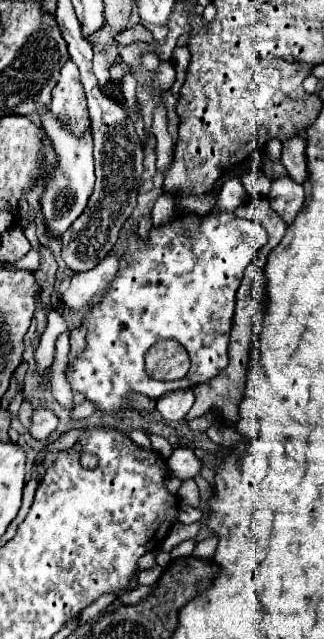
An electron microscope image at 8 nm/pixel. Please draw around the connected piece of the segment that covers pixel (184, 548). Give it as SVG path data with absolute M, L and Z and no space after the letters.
M188 539L188 541L184 541L184 543L180 543L178 547L174 547L174 549L172 549L172 557L176 559L176 557L192 555L192 553L194 553L194 549L196 549L196 539Z

